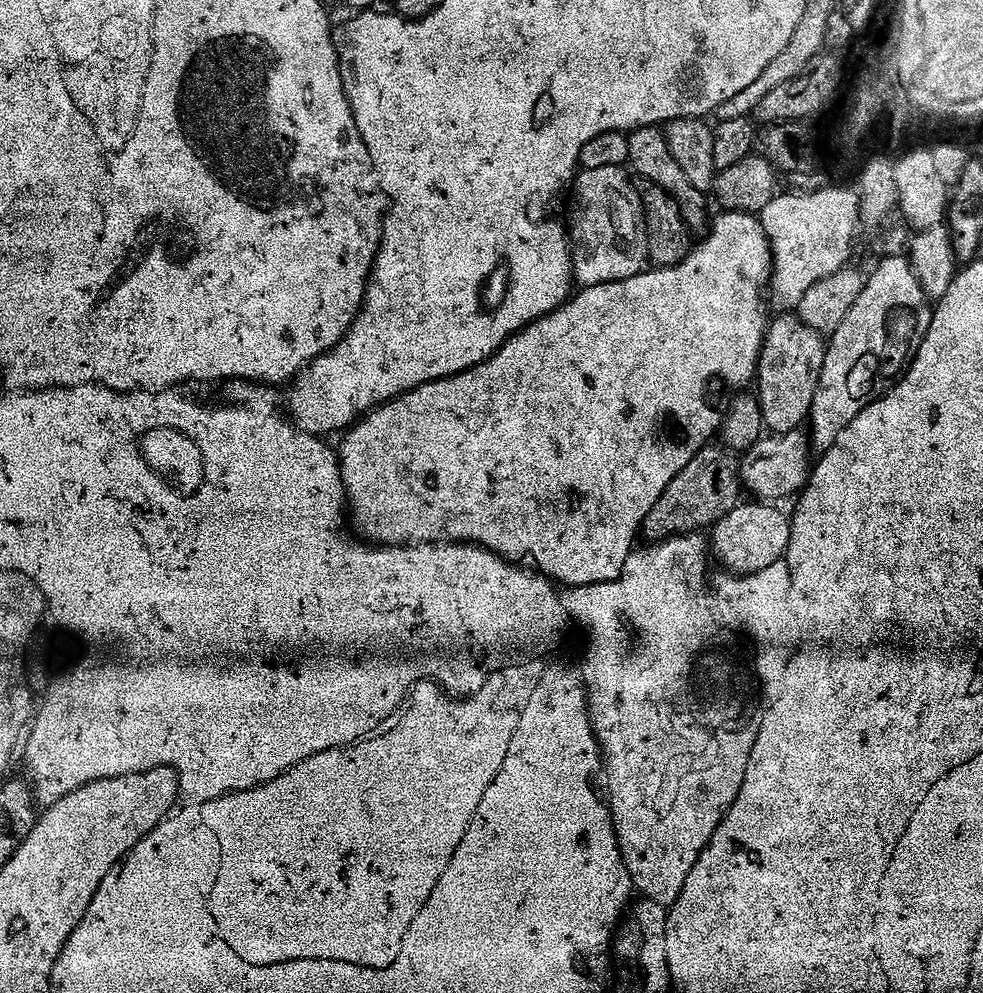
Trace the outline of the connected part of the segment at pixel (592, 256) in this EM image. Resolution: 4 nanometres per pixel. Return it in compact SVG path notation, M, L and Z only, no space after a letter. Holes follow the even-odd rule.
M602 166L602 170L583 169L574 181L576 217L570 223L570 240L574 245L572 275L581 289L629 280L645 271L649 263L648 227L637 185L632 185L631 179L624 168ZM619 240L625 240L628 248L616 248Z

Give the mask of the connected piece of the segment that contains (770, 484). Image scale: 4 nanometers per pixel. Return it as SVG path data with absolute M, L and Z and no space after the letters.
M803 431L765 435L739 461L740 483L753 492L760 502L780 502L787 496L795 497L807 485L814 467L814 449Z

